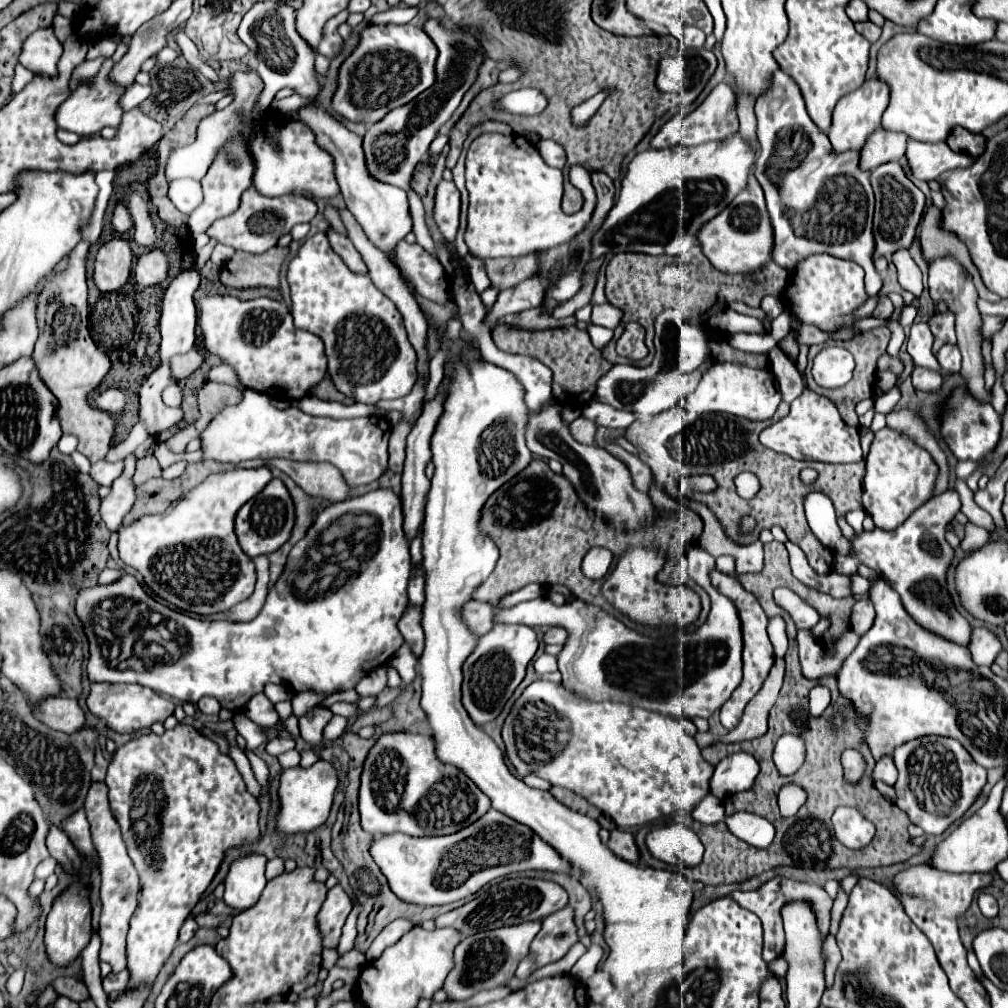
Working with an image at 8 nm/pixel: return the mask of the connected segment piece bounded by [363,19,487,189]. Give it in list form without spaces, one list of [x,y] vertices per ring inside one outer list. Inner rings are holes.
[[[427,19],[423,29],[439,49],[439,57],[435,63],[437,77],[433,87],[423,91],[411,103],[405,103],[405,107],[389,111],[381,121],[373,123],[363,137],[369,173],[375,179],[401,189],[409,189],[409,179],[415,165],[429,153],[429,145],[437,137],[439,127],[451,119],[467,89],[477,81],[479,67],[487,59],[483,47],[483,31],[477,31],[477,27],[447,27],[439,19]]]

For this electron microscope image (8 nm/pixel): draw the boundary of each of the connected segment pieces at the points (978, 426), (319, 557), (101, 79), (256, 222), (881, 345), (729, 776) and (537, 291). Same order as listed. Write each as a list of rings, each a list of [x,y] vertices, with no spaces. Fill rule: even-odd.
[[[961,385],[951,395],[951,405],[947,403],[943,413],[943,429],[941,435],[949,443],[949,449],[957,459],[969,459],[979,461],[991,455],[1001,439],[1001,419],[997,411],[991,407],[991,403],[979,403],[975,401],[969,391]]]
[[[375,489],[375,491],[369,491],[361,497],[355,497],[355,499],[347,499],[347,501],[339,501],[339,503],[331,503],[327,505],[315,519],[315,523],[307,529],[305,537],[301,541],[295,543],[295,547],[291,549],[289,557],[287,557],[287,563],[283,567],[283,573],[281,577],[277,579],[277,583],[269,589],[269,595],[267,595],[267,603],[265,607],[261,609],[261,613],[247,621],[247,623],[233,623],[233,621],[201,621],[201,619],[193,619],[185,613],[179,613],[179,611],[173,611],[161,603],[157,603],[153,597],[149,597],[143,587],[137,583],[135,577],[131,575],[125,575],[123,579],[119,579],[117,583],[113,585],[99,585],[99,587],[91,587],[91,589],[83,589],[77,597],[77,615],[81,617],[83,625],[85,625],[85,633],[89,637],[89,645],[91,645],[91,659],[89,659],[89,665],[87,665],[87,677],[93,681],[93,683],[101,683],[101,681],[109,681],[109,683],[137,683],[137,685],[145,685],[145,687],[151,687],[153,691],[159,691],[159,693],[167,693],[169,697],[173,699],[179,699],[179,701],[189,701],[189,703],[197,703],[201,697],[215,697],[223,709],[229,709],[231,713],[241,713],[245,703],[257,695],[257,693],[263,693],[263,687],[267,683],[277,683],[277,685],[285,685],[285,687],[291,687],[295,689],[297,693],[301,691],[313,691],[313,693],[325,693],[325,695],[333,695],[333,693],[343,693],[343,691],[349,691],[349,689],[355,689],[355,685],[375,667],[387,663],[389,657],[393,657],[393,653],[401,647],[403,639],[401,639],[401,633],[397,631],[397,621],[401,619],[405,607],[407,607],[407,585],[409,585],[409,577],[411,577],[411,555],[409,555],[409,543],[405,539],[405,533],[403,533],[403,515],[401,515],[401,501],[399,497],[391,491],[391,489]],[[143,601],[151,611],[159,611],[163,613],[163,617],[167,619],[175,619],[181,627],[185,627],[189,631],[189,639],[191,639],[191,649],[183,655],[183,659],[171,663],[171,665],[155,665],[151,671],[145,671],[143,675],[135,675],[133,669],[125,669],[125,671],[119,671],[117,667],[111,665],[111,629],[109,627],[103,627],[101,623],[101,613],[121,613],[121,607],[125,607],[127,603],[139,603]]]
[[[105,59],[105,63],[101,65],[101,71],[91,77],[91,87],[81,91],[81,87],[75,89],[75,93],[71,93],[55,111],[55,121],[57,121],[57,127],[59,129],[65,129],[65,131],[71,131],[71,133],[77,133],[79,137],[91,137],[95,133],[99,133],[103,127],[111,125],[111,127],[117,127],[119,121],[121,121],[121,107],[117,105],[123,89],[121,87],[113,87],[109,85],[107,81],[107,75],[113,67],[113,59]]]
[[[249,187],[241,197],[239,209],[233,215],[215,221],[209,227],[207,235],[215,237],[219,243],[229,245],[233,249],[241,249],[241,251],[257,255],[257,253],[263,253],[263,251],[275,247],[279,237],[289,233],[293,225],[311,221],[315,217],[315,213],[317,213],[317,205],[315,205],[315,201],[311,201],[307,197],[301,197],[301,195],[263,197],[253,187]]]
[[[877,327],[877,329],[869,329],[869,331],[859,333],[857,337],[853,337],[853,339],[847,341],[847,343],[841,343],[841,345],[843,345],[847,351],[851,351],[851,355],[855,357],[853,379],[851,379],[847,385],[839,387],[839,389],[821,389],[821,387],[817,387],[813,381],[811,381],[811,385],[809,385],[813,391],[817,391],[817,393],[829,397],[829,399],[837,405],[837,409],[839,409],[839,413],[841,413],[841,417],[843,417],[843,421],[845,421],[847,425],[855,425],[855,427],[859,425],[859,419],[857,419],[857,413],[855,413],[857,401],[867,399],[867,397],[873,397],[875,371],[877,371],[877,357],[885,353],[889,339],[891,339],[891,331],[889,331],[887,327]]]
[[[733,753],[715,767],[709,787],[715,797],[723,799],[727,795],[747,791],[755,783],[757,775],[759,763],[749,753]]]
[[[535,275],[533,279],[523,281],[521,287],[501,291],[495,305],[487,311],[483,323],[491,329],[499,319],[503,319],[511,313],[519,313],[519,311],[525,311],[531,307],[539,307],[545,283],[547,283],[547,279],[541,279],[541,275]]]

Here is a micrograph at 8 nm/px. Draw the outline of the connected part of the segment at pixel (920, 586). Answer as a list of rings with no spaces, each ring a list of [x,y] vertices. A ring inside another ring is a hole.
[[[947,489],[913,511],[913,515],[909,515],[907,521],[897,529],[883,531],[875,527],[873,531],[863,531],[861,535],[853,533],[845,517],[837,517],[841,533],[853,543],[855,555],[835,559],[833,569],[843,575],[856,573],[859,563],[875,569],[899,593],[905,611],[915,623],[927,631],[933,631],[935,635],[941,635],[943,639],[949,639],[951,643],[967,647],[971,639],[971,625],[967,617],[955,607],[947,589],[947,571],[955,559],[955,549],[945,539],[945,525],[955,517],[959,507],[961,503],[957,491]]]

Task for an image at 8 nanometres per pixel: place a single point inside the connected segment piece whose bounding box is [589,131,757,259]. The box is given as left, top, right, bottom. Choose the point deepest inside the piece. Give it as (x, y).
(667, 193)

